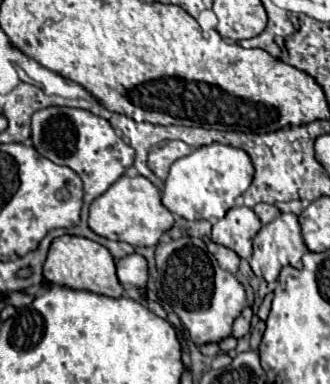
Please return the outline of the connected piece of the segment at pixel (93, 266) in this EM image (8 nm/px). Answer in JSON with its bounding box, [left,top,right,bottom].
[42,235,122,297]

